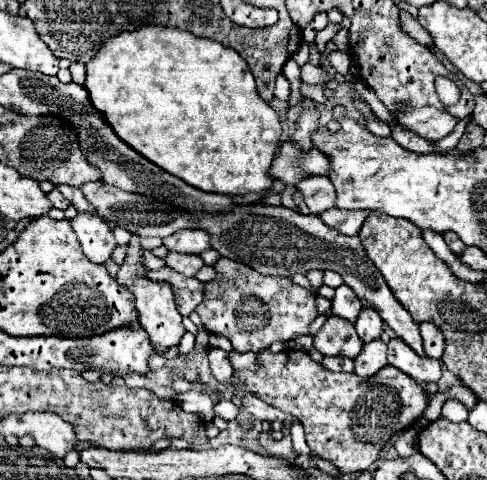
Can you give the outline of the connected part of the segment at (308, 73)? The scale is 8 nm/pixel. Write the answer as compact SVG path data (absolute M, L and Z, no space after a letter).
M306 63L304 67L302 67L302 81L306 81L306 83L326 83L326 81L330 81L330 75L322 69L322 67L318 67L318 65L314 65L314 63Z

